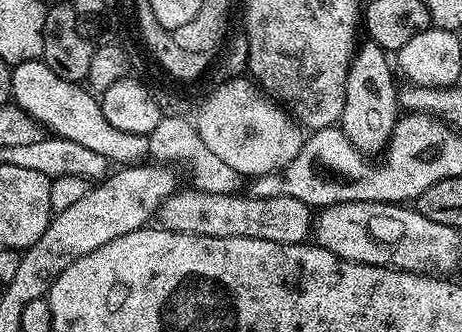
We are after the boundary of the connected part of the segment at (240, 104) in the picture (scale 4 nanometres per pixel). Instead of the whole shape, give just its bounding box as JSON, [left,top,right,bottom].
[195,78,303,178]

